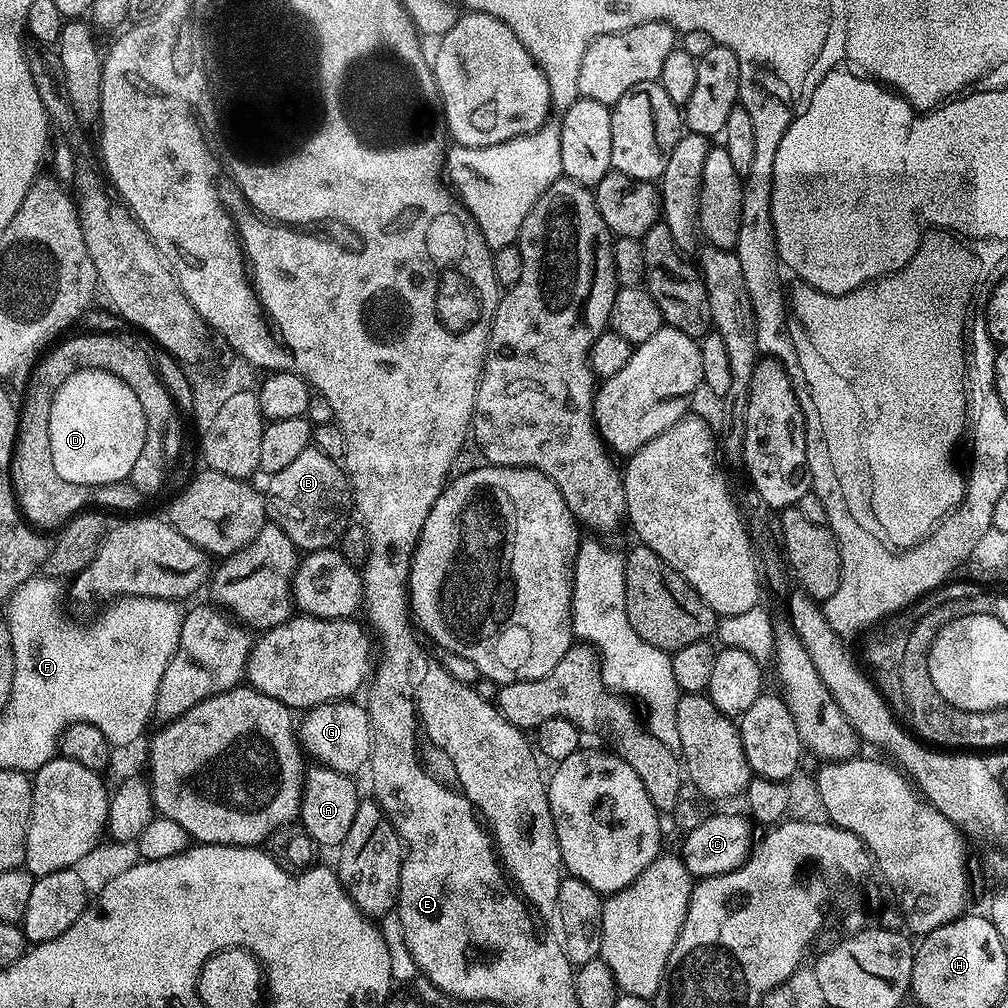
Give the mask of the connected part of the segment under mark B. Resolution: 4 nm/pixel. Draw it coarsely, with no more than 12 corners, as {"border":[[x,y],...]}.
{"border":[[315,446],[267,477],[267,515],[301,553],[333,547],[354,508]]}

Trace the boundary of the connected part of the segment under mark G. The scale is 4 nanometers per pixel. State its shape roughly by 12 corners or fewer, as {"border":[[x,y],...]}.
{"border":[[356,702],[307,709],[298,724],[317,765],[355,774],[372,755],[372,724]]}

